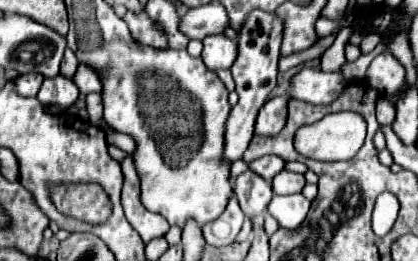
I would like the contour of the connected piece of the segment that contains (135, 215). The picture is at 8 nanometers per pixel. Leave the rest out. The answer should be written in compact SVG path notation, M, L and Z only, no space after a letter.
M129 156L121 162L121 170L123 170L121 204L123 204L123 210L125 210L129 224L139 232L139 236L145 244L151 242L153 238L161 238L163 234L167 234L169 222L165 218L161 218L159 214L145 210L145 206L141 206L141 202L139 202L139 178L137 178L133 160Z

